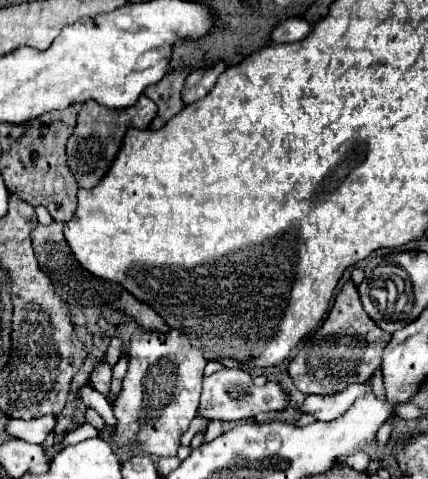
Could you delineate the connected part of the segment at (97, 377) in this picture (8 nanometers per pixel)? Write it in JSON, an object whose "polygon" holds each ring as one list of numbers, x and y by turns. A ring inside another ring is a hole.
{"polygon":[[96,361,94,367,92,367,92,373,90,373,90,385,100,391,102,395,108,395,110,391,110,381,112,381,112,375,110,375,110,367,106,367,106,363,102,361]]}

